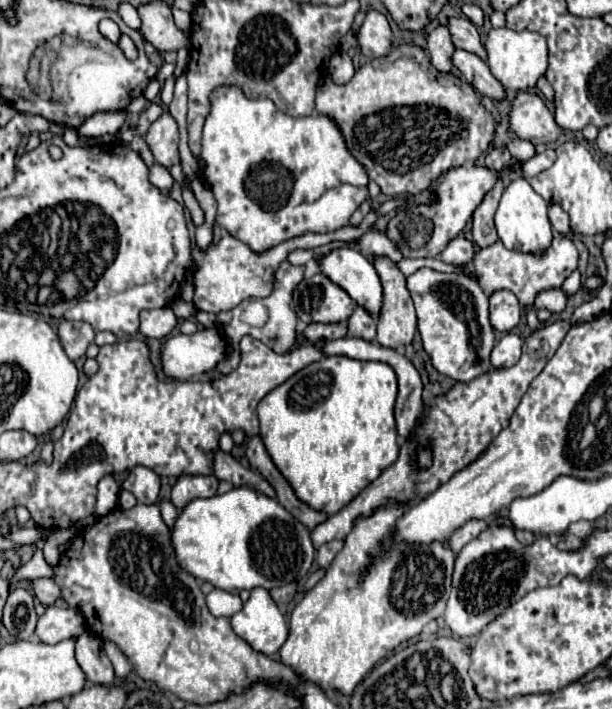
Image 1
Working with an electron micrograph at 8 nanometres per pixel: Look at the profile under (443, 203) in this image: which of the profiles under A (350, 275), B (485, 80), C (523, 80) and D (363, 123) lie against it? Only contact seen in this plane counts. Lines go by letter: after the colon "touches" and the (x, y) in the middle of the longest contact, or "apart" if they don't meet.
A: apart
B: apart
C: apart
D: touches (455, 167)

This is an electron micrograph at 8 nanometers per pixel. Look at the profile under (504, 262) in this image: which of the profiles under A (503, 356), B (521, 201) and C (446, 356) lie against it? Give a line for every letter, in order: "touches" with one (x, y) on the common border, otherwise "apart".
A: apart
B: touches (524, 251)
C: touches (477, 283)

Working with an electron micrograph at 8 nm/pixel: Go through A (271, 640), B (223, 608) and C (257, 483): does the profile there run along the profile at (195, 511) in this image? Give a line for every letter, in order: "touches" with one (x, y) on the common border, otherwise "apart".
A: touches (260, 587)
B: touches (222, 589)
C: touches (255, 491)

